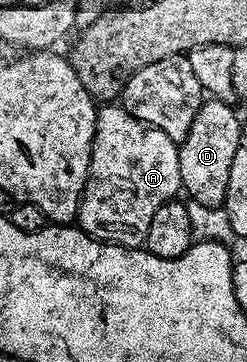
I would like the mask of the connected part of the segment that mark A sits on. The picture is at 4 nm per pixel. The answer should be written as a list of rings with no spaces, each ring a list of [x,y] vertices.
[[[102,104],[97,110],[89,178],[81,196],[76,224],[96,241],[144,246],[155,211],[182,192],[178,148],[178,142],[135,119],[120,104]]]

